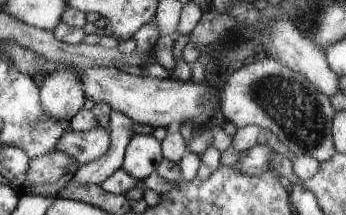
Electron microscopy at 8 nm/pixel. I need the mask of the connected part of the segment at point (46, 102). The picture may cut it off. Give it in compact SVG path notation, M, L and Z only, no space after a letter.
M60 67L48 74L39 88L39 97L48 116L69 121L76 116L86 102L84 86L74 68Z

